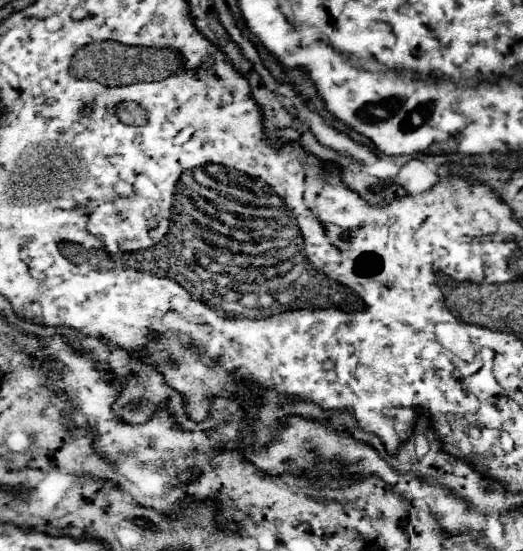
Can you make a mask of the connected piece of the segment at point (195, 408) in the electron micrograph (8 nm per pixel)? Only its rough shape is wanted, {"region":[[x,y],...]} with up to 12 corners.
{"region":[[185,395],[187,415],[193,421],[203,421],[209,415],[209,403],[189,403]]}

